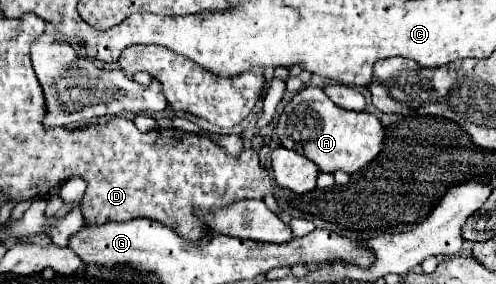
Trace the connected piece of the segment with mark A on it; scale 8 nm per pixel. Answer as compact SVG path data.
M311 86L299 90L285 106L283 114L279 116L277 132L285 148L307 156L311 162L317 164L319 170L331 174L337 170L349 174L361 170L381 152L383 142L383 126L373 114L343 110L335 106L321 88Z

